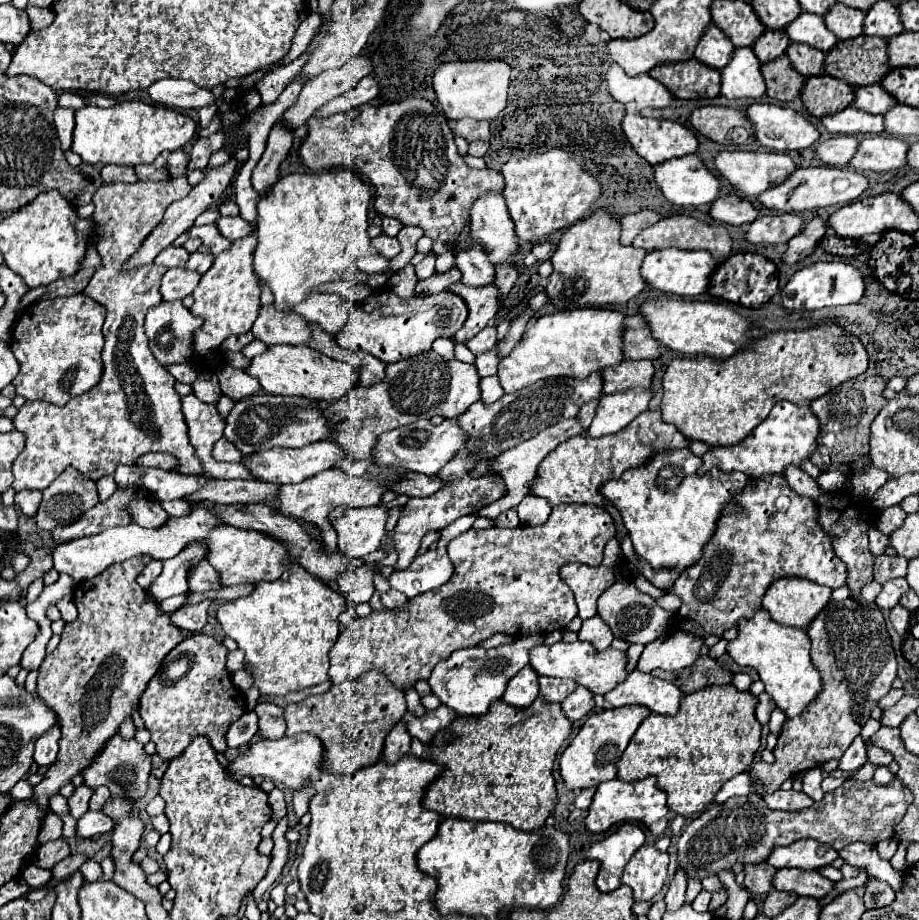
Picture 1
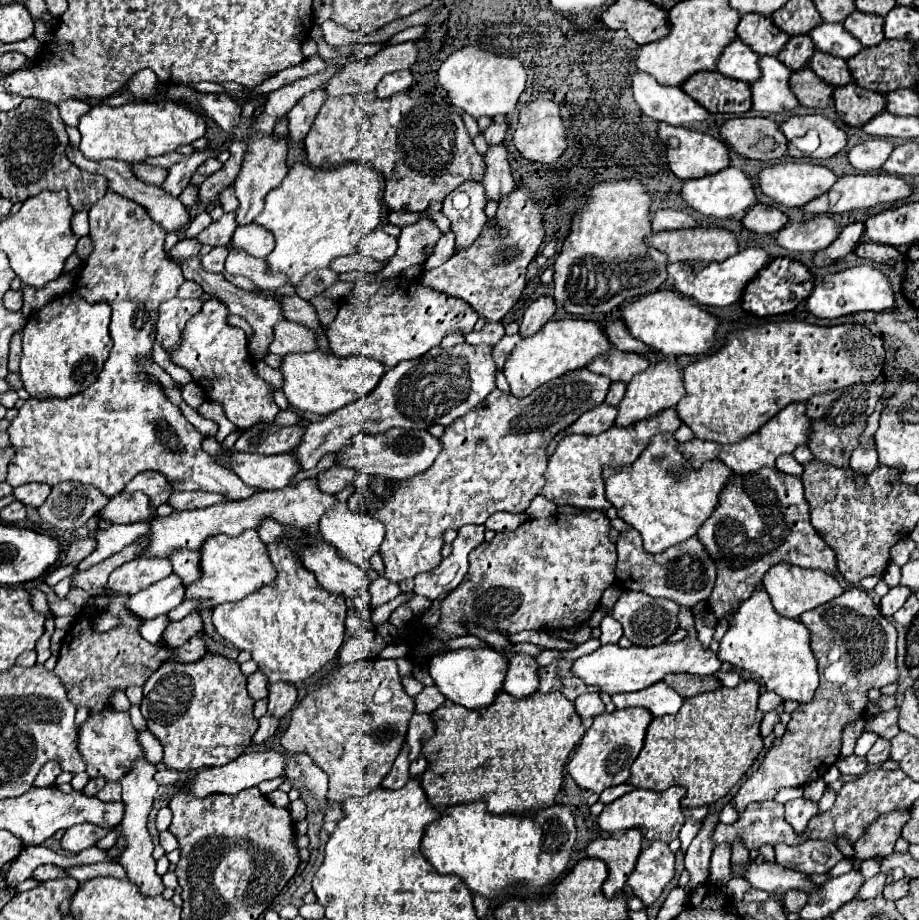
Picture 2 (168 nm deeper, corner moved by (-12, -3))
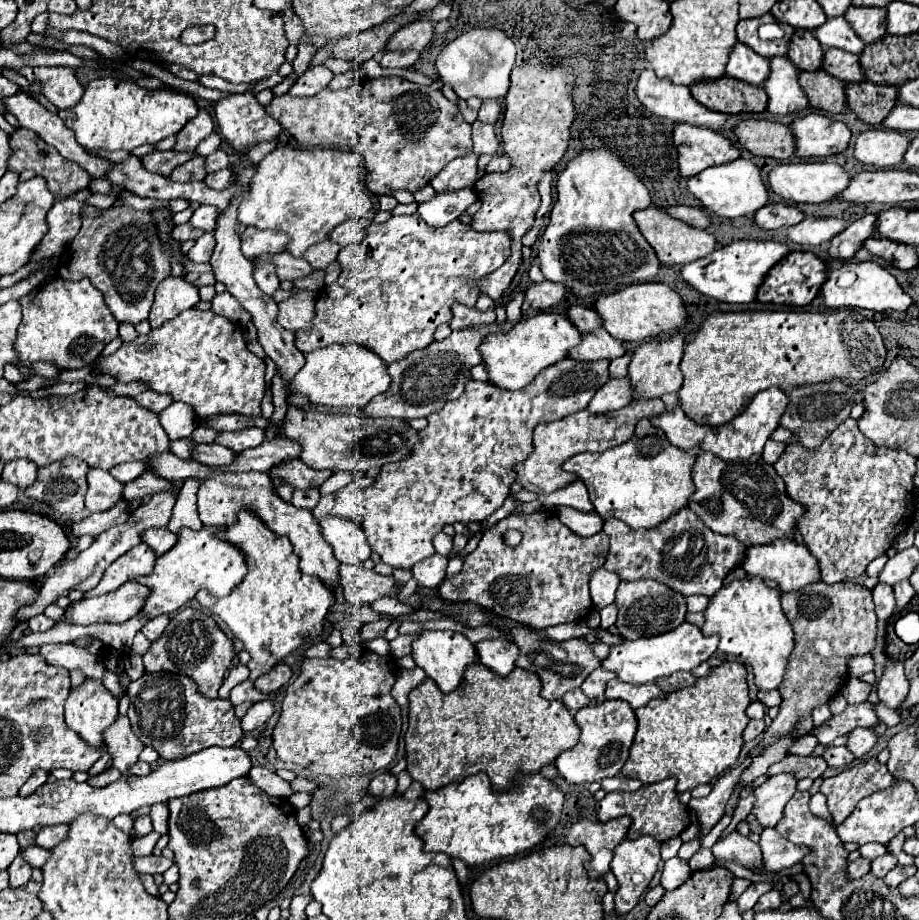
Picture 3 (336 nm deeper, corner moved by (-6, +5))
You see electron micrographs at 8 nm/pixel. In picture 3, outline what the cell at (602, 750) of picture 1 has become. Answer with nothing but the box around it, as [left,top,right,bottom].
[554,700,636,784]

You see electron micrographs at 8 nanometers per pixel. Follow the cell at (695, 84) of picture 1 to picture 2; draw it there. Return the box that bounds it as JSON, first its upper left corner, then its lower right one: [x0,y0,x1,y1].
[680,70,750,114]

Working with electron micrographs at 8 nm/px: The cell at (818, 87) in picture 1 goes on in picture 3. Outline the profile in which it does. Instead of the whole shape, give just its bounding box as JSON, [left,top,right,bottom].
[846,80,898,126]

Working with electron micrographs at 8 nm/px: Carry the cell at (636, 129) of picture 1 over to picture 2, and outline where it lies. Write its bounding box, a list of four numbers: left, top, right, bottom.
[658,122,730,180]

